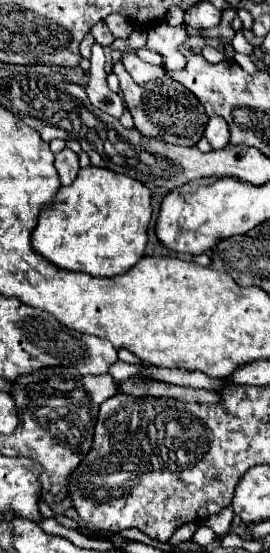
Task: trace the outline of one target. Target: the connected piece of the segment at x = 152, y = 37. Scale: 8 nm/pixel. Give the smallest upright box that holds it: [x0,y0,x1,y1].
[147,25,187,69]

